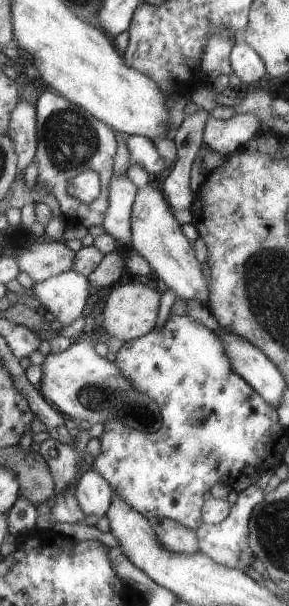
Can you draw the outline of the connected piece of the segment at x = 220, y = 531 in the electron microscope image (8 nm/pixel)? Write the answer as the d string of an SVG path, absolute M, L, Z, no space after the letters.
M251 484L237 493L236 501L230 506L226 519L214 525L206 523L199 525L196 528L196 537L199 539L200 553L207 555L220 565L230 567L230 569L244 572L248 567L251 567L254 554L248 545L248 521L256 505L262 501L262 497L264 497L262 486Z

